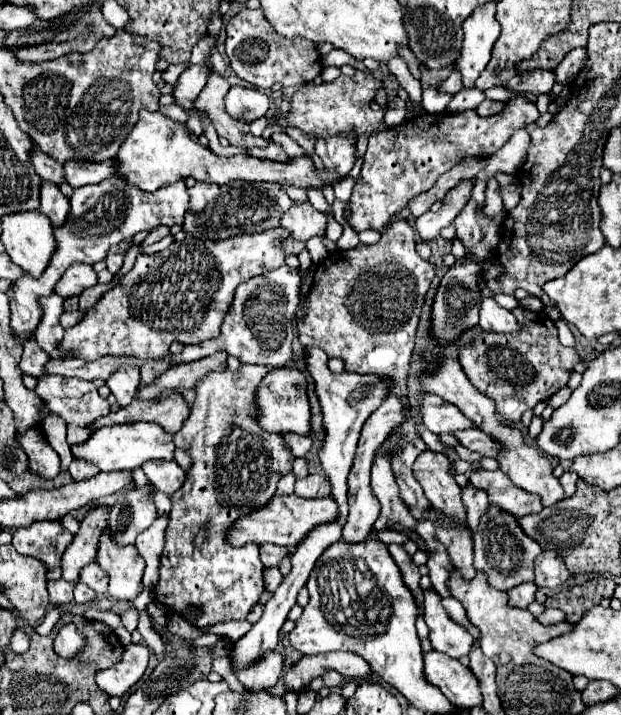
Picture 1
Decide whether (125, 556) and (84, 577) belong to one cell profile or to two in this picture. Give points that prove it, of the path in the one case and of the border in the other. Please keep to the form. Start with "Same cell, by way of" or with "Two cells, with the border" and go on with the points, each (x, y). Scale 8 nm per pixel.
Two cells, with the border (96, 562), (101, 566), (101, 569), (105, 570), (105, 573), (107, 573), (107, 575), (109, 576), (107, 596)

